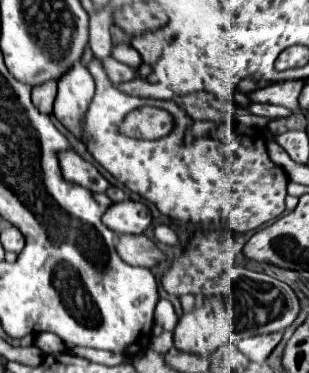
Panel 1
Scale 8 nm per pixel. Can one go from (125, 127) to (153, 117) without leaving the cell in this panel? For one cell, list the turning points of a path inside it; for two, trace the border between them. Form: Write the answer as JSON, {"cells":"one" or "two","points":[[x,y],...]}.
{"cells":"one","points":[[140,117]]}

